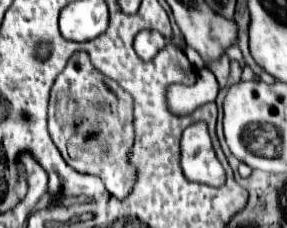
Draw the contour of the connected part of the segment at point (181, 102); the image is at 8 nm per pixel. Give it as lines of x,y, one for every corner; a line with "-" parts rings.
202,68
198,70
198,78
192,86
168,88
168,106
174,114
188,114
206,102
214,102
216,94
218,94
216,76
208,68

